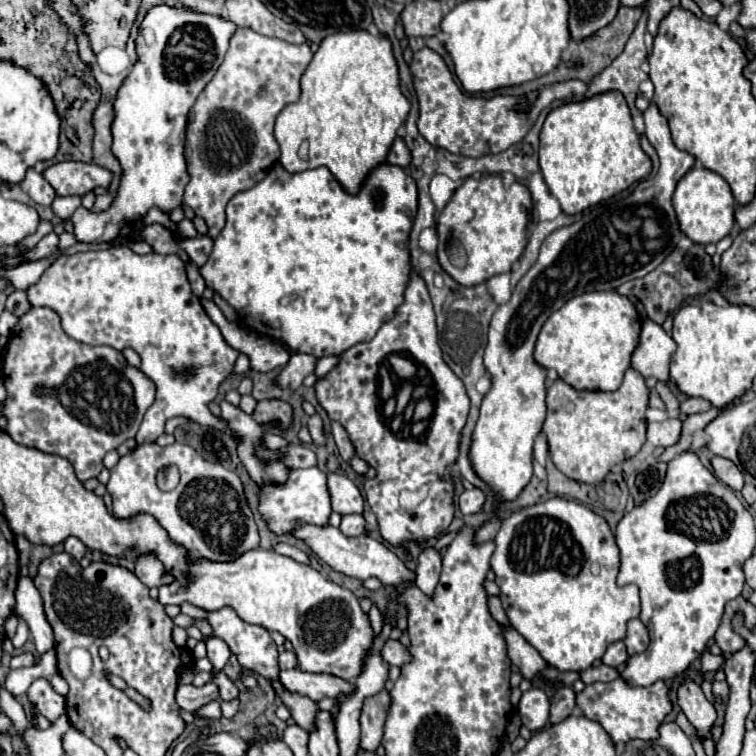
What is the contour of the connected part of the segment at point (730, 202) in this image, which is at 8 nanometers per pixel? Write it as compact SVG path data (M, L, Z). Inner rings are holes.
M693 167L679 181L675 195L673 195L673 205L677 211L681 231L689 239L693 239L695 243L701 243L701 245L721 241L723 237L727 237L731 233L731 229L735 225L735 217L733 217L735 197L731 193L729 183L715 171L709 171L703 167Z

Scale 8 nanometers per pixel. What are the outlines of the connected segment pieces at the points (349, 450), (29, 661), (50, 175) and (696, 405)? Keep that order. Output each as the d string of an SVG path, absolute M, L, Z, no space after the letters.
M331 423L331 431L333 431L333 439L335 439L337 447L339 447L339 453L341 453L343 461L349 463L355 457L355 449L353 449L353 443L351 443L347 431L339 423Z
M19 653L19 655L15 655L11 659L11 667L13 669L17 669L17 667L31 667L31 665L35 665L33 653Z
M63 161L43 169L43 177L55 189L59 197L63 195L79 195L93 191L95 187L111 185L111 171L95 165L95 163L79 163L79 161Z
M695 397L695 399L687 399L681 403L681 411L691 415L691 413L703 413L703 411L709 411L711 409L711 403L707 403L707 399L701 399L701 397Z

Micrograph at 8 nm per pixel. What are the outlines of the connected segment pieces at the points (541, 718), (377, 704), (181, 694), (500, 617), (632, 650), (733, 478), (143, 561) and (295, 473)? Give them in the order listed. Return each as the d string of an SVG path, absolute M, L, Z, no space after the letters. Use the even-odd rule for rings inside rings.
M531 687L519 701L521 723L531 731L541 731L549 723L549 699L543 689Z
M387 689L365 699L361 713L361 749L373 753L381 745L389 707L391 707L391 695Z
M179 683L179 691L175 691L175 701L179 703L181 709L187 709L187 711L195 711L199 709L201 705L209 703L211 699L217 699L219 697L219 691L213 683L207 683L205 687L195 687L195 685L183 685Z
M489 597L489 611L491 611L493 619L495 619L501 627L511 627L511 623L509 623L509 619L507 619L503 607L501 607L499 597Z
M631 619L627 623L627 637L623 641L625 641L625 647L627 647L629 655L637 655L637 653L645 651L647 645L649 645L647 627L639 619Z
M715 455L715 457L711 457L711 467L713 467L715 475L723 483L727 483L735 491L741 491L741 487L743 487L743 475L741 475L741 471L737 469L737 465L733 461Z
M153 551L135 557L135 575L147 587L161 587L173 583L173 575L163 567L163 563L157 559Z
M317 467L293 469L289 473L287 483L283 483L283 485L265 485L261 489L259 511L267 519L269 527L279 535L287 533L287 531L293 531L299 523L327 525L329 515L331 515L331 499L329 499L329 489L327 489L327 475Z

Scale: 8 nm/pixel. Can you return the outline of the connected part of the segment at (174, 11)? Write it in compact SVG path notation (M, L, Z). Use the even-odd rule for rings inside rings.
M157 5L147 13L137 37L139 61L115 99L113 155L123 167L121 185L111 209L91 213L79 207L73 213L73 235L79 243L105 243L119 235L123 223L145 217L147 209L159 207L167 213L181 205L185 185L189 183L183 155L187 115L197 95L221 65L235 29L237 27L223 17L193 13L183 7ZM181 41L185 41L189 49L179 55L175 55L177 51L167 51L167 43L177 45Z

